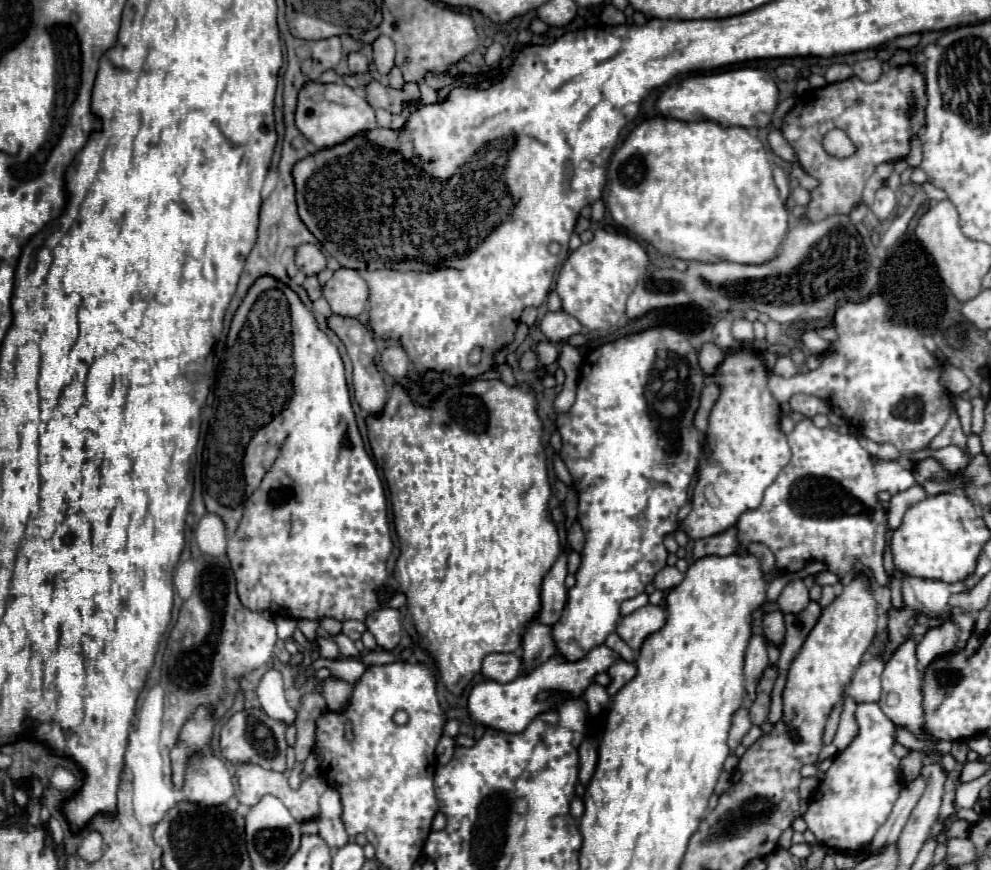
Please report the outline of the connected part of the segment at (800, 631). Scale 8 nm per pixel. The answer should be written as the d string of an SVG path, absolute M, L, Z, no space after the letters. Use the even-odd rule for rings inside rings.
M809 602L809 606L801 612L801 614L785 614L785 642L781 648L781 656L777 660L777 686L785 680L787 668L791 664L791 660L795 658L795 654L799 652L799 648L803 646L803 640L807 638L807 634L811 632L811 628L817 624L821 616L821 608L817 602Z

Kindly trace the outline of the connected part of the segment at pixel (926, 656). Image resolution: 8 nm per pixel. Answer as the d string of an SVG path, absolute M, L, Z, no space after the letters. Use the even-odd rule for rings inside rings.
M951 612L949 618L945 618L939 626L929 628L917 644L917 658L921 666L927 666L943 652L955 652L963 648L973 626L975 618L967 612Z

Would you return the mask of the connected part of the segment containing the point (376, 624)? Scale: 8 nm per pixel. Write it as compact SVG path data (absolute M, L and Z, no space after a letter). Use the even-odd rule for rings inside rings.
M381 608L367 616L367 630L375 636L377 644L385 650L393 650L401 640L401 614L393 608Z

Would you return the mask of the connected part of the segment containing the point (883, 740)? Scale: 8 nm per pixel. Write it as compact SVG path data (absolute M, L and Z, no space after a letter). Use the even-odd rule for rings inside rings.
M857 704L855 722L859 726L857 736L835 756L803 814L817 842L823 846L833 844L835 850L857 850L871 842L899 796L899 758L891 752L895 724L881 712L879 704Z

